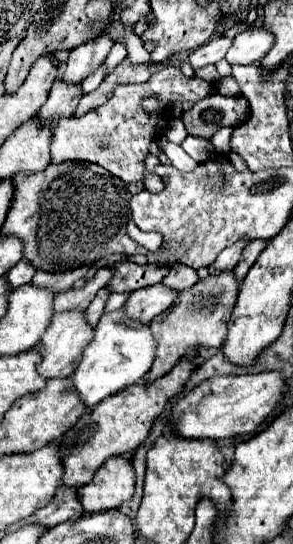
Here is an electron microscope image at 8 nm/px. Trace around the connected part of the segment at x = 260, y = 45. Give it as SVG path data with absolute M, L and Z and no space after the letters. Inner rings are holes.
M248 28L234 38L226 60L234 64L254 64L268 54L274 44L274 36L266 28Z

